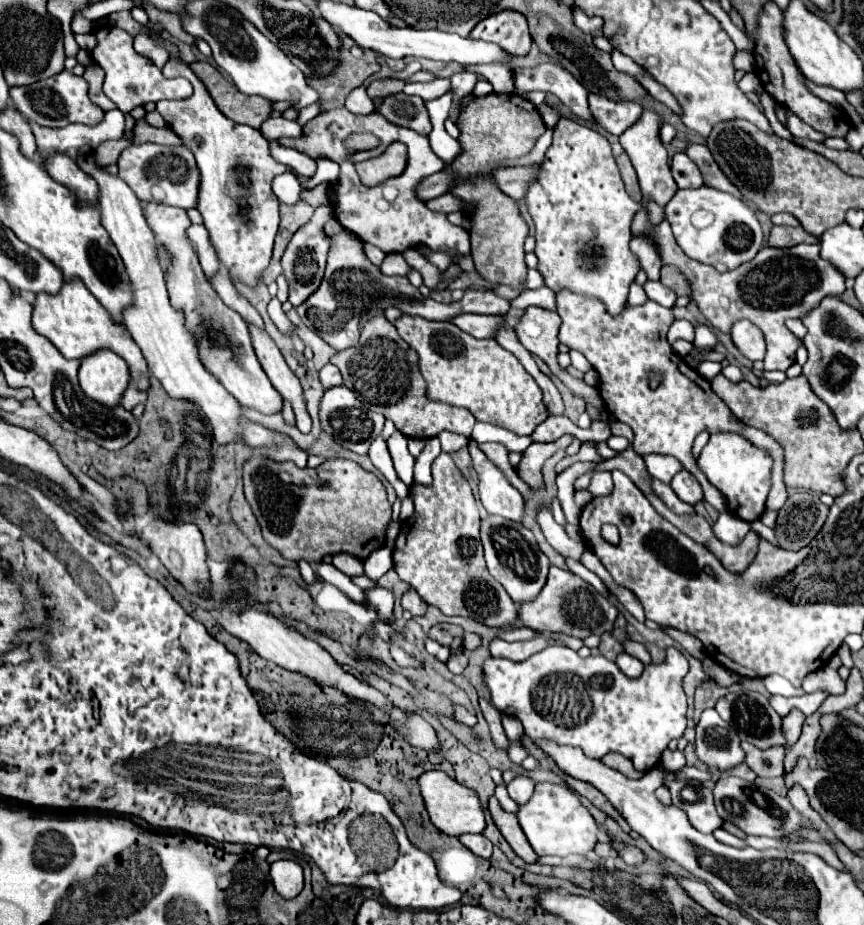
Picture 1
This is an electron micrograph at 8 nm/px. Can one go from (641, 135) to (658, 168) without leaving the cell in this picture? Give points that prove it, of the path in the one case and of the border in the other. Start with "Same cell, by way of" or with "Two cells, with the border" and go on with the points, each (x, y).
Same cell, by way of (642, 154)

